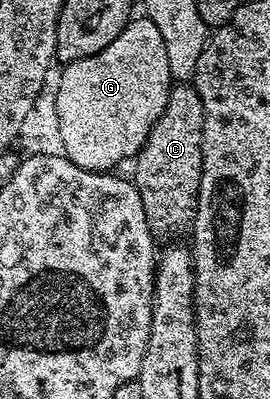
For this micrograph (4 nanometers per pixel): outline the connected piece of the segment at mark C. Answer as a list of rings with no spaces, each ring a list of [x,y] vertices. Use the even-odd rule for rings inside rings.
[[[179,82],[174,85],[167,99],[165,110],[157,122],[153,122],[153,130],[149,130],[149,138],[141,146],[138,156],[134,157],[135,176],[133,183],[137,194],[141,194],[141,206],[145,206],[145,222],[149,222],[149,230],[156,241],[175,242],[178,236],[192,231],[197,210],[197,198],[201,186],[201,142],[203,141],[203,107],[194,83]]]

